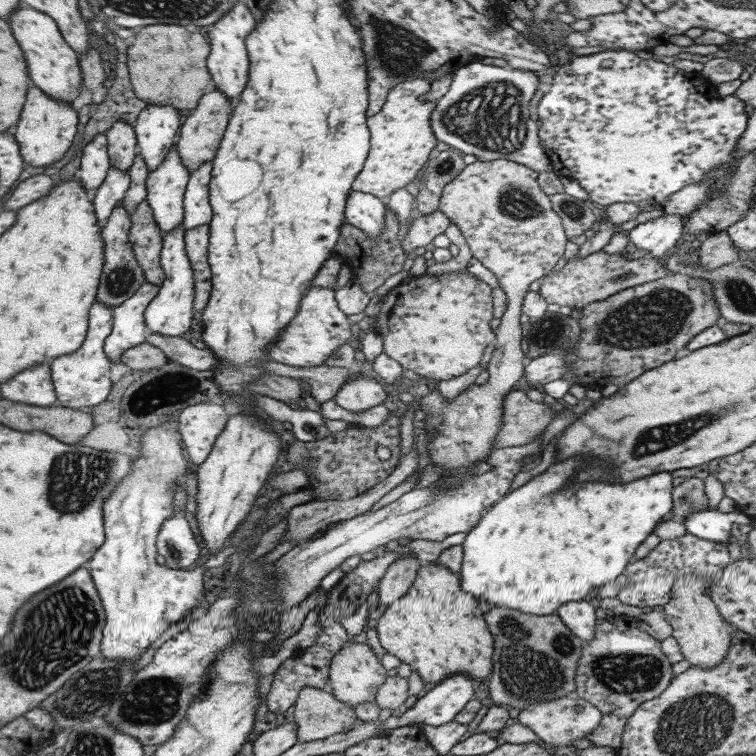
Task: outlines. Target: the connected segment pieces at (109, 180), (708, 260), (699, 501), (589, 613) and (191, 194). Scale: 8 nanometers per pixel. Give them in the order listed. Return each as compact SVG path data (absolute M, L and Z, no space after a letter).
M110 168L100 186L91 193L93 212L96 224L102 228L111 214L111 210L122 201L129 187L129 178L126 173Z
M722 231L710 235L698 251L699 268L701 270L715 270L737 262L738 251L730 244L727 234Z
M696 477L685 478L679 485L671 489L673 512L672 518L681 520L685 515L709 508L705 493L703 493L703 479Z
M588 599L577 600L577 602L565 602L565 604L561 604L555 610L555 614L569 629L569 632L585 643L593 641L596 619L594 612L595 609L588 602Z
M206 163L191 172L183 196L182 230L189 231L202 225L208 225L211 220L208 204L208 183L211 177L211 163Z

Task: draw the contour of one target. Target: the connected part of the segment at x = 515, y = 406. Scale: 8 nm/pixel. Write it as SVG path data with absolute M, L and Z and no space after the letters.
M513 390L505 395L501 411L501 430L497 430L493 445L497 449L531 443L537 434L545 432L556 412L543 401L531 401L521 390Z

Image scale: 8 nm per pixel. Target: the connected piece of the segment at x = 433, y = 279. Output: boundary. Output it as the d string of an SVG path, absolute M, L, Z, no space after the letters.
M467 270L434 275L423 273L408 278L381 297L378 307L373 311L375 320L371 330L383 339L381 352L397 361L401 368L418 374L424 385L433 385L440 380L465 374L478 364L485 346L494 342L495 334L489 326L489 320L493 318L490 293L491 287Z

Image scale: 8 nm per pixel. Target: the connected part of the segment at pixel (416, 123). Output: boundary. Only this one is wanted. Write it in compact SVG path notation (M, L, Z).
M423 76L395 84L387 92L380 109L375 114L366 116L370 134L368 153L362 170L353 180L351 191L371 194L379 199L388 198L395 190L403 189L405 184L409 184L433 155L433 148L440 147L429 122L435 100L423 98L423 94L429 91L429 85Z

